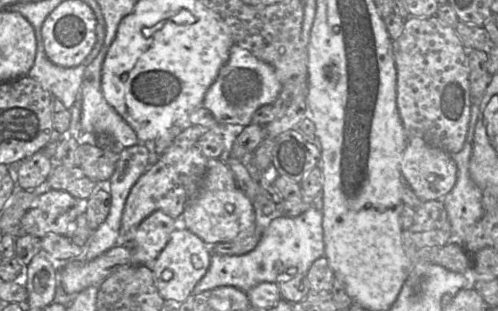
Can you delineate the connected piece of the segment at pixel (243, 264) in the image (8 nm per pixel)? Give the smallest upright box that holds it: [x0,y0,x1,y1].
[192,194,325,294]

